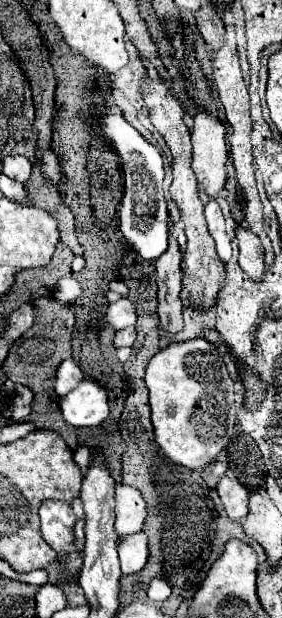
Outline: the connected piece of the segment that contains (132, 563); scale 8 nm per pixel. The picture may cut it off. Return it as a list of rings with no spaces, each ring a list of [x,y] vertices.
[[[137,532],[129,538],[123,540],[119,546],[119,558],[121,558],[121,572],[123,574],[137,574],[145,568],[147,558],[149,558],[149,548],[147,548],[147,534]]]

